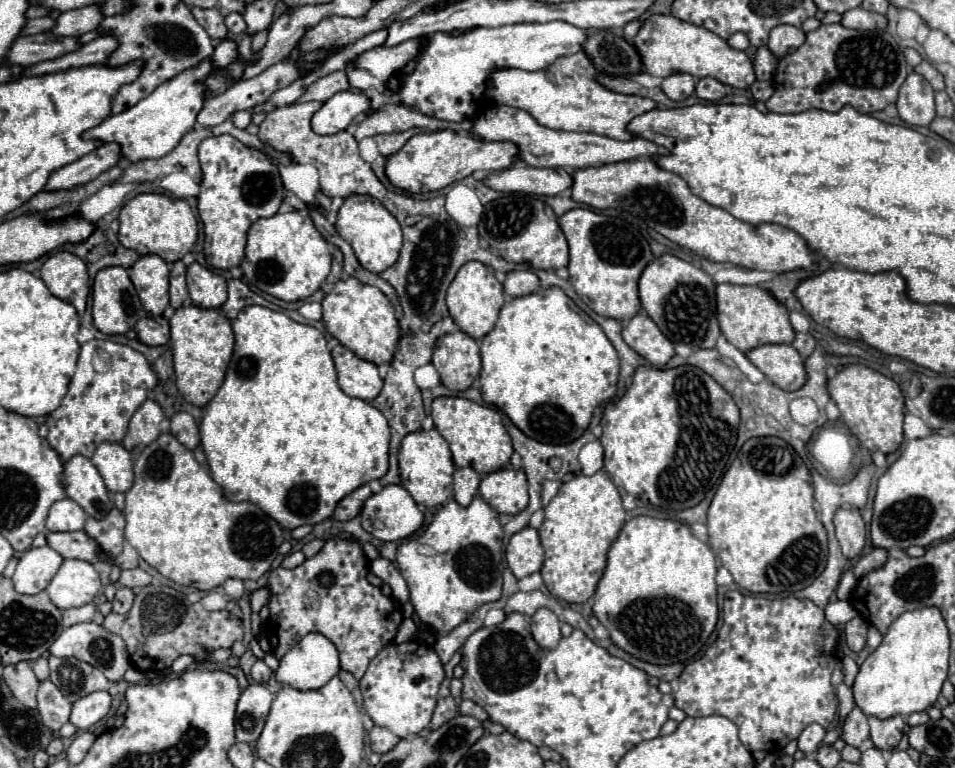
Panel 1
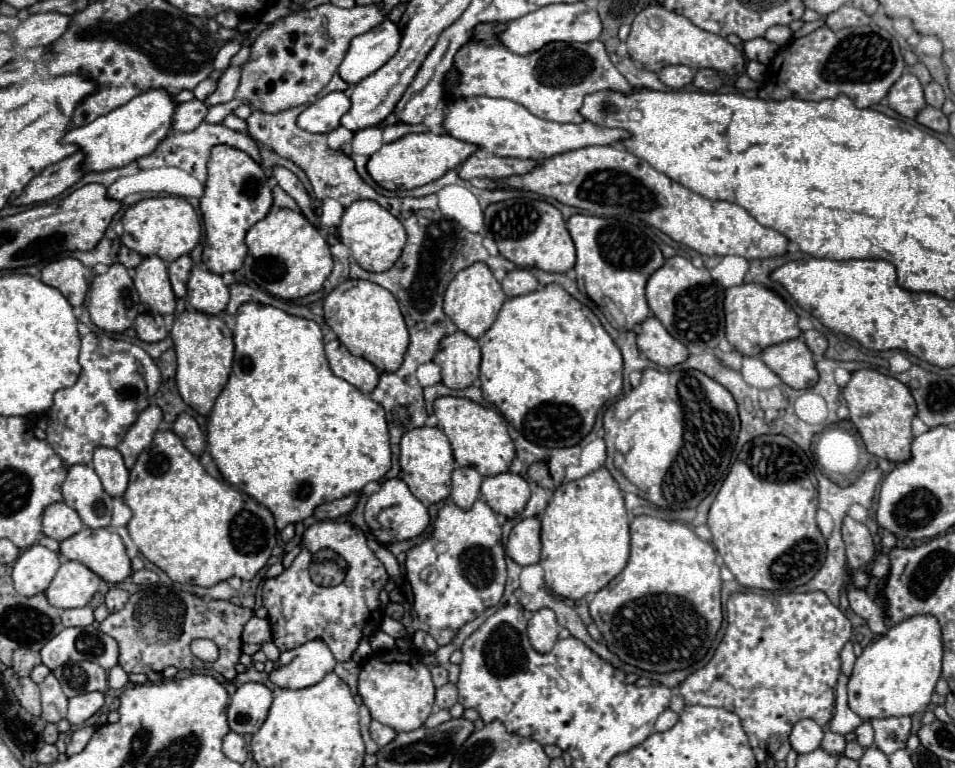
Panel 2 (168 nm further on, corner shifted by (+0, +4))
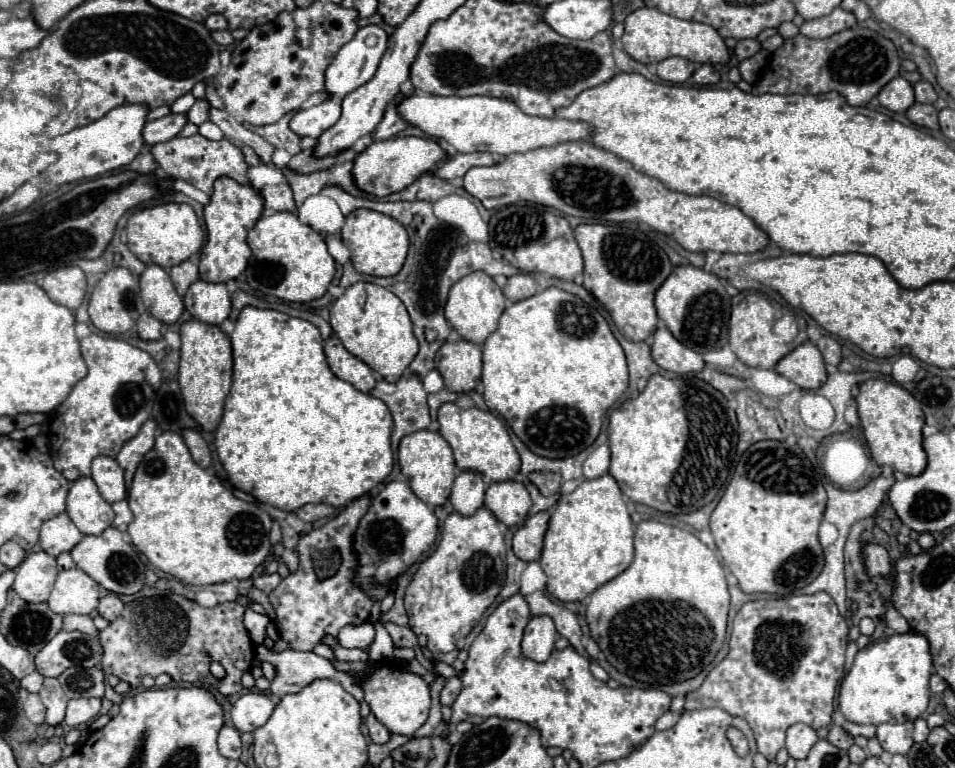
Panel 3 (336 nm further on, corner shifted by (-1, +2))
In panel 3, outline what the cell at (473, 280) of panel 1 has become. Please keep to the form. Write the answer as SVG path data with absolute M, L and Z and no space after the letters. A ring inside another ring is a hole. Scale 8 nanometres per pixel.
M474 271L452 285L444 315L462 339L482 345L488 339L488 335L494 333L494 329L498 329L498 319L504 309L506 309L506 297L502 289L484 271Z

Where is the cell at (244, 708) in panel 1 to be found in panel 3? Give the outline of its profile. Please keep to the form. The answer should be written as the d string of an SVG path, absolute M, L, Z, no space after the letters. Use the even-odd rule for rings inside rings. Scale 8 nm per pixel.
M250 691L232 705L232 723L242 733L256 731L270 719L272 711L274 711L274 703L268 695Z

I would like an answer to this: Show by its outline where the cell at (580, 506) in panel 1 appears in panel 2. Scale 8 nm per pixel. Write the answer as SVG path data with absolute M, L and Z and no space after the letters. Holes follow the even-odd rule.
M605 467L581 479L563 483L553 491L553 499L541 519L541 545L539 565L545 571L545 585L549 591L567 599L581 599L587 593L597 593L623 571L629 559L629 511L625 509L623 493L617 481Z

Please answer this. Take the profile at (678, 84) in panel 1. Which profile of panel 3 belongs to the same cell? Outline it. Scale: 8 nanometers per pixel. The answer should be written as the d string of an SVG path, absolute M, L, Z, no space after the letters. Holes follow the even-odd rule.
M668 57L658 63L658 77L668 83L684 83L696 69L696 63L684 57Z

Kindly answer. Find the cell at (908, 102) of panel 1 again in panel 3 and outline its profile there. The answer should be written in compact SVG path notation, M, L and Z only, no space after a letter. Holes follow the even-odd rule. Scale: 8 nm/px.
M894 77L880 89L878 101L890 111L906 111L914 103L914 89L904 77Z

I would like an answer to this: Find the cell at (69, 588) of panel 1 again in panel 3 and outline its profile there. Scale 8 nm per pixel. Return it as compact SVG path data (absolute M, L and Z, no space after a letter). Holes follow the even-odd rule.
M66 569L58 573L48 607L58 615L88 615L98 607L100 585L80 569Z

